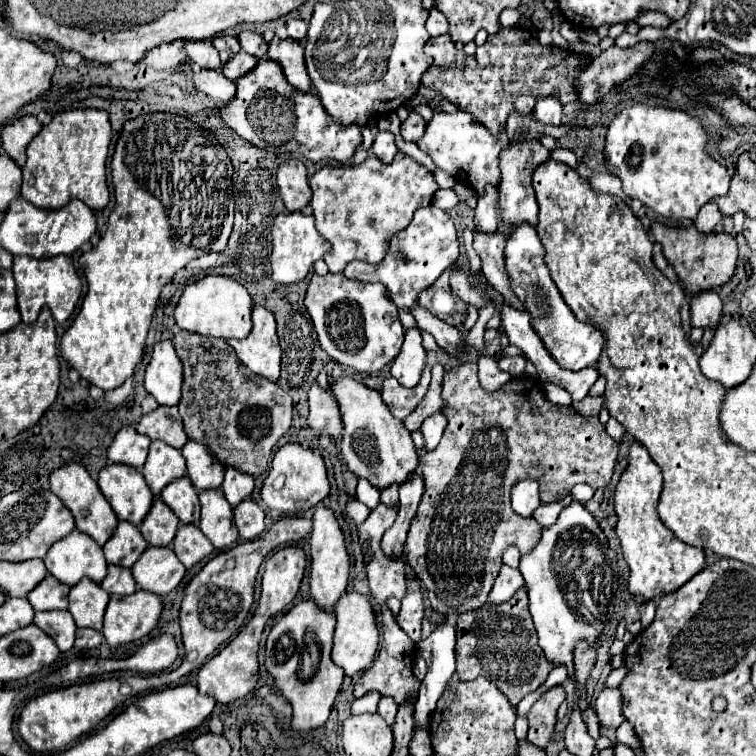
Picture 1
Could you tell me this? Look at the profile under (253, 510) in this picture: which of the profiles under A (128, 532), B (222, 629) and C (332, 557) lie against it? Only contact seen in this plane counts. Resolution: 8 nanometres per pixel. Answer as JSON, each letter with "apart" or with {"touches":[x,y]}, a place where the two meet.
{"A":"apart","B":{"touches":[257,536]},"C":"apart"}

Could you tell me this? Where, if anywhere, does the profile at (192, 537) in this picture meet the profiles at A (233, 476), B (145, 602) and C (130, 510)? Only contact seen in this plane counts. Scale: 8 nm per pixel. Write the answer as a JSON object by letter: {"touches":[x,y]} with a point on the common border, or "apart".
{"A":"apart","B":"apart","C":"apart"}

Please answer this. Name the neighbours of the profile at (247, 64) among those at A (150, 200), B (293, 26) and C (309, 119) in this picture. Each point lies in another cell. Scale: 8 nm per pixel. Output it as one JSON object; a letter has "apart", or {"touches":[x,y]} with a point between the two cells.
{"A":"apart","B":"apart","C":{"touches":[247,72]}}

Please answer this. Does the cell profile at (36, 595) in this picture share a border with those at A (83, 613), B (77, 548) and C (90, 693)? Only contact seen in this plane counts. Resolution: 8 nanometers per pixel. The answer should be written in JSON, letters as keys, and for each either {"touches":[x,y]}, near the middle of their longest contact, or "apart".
{"A":{"touches":[68,598]},"B":{"touches":[59,580]},"C":"apart"}

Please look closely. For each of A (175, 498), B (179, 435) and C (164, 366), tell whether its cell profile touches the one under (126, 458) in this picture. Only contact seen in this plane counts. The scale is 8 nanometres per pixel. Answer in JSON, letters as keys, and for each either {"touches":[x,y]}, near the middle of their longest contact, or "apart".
{"A":"apart","B":{"touches":[142,434]},"C":"apart"}

